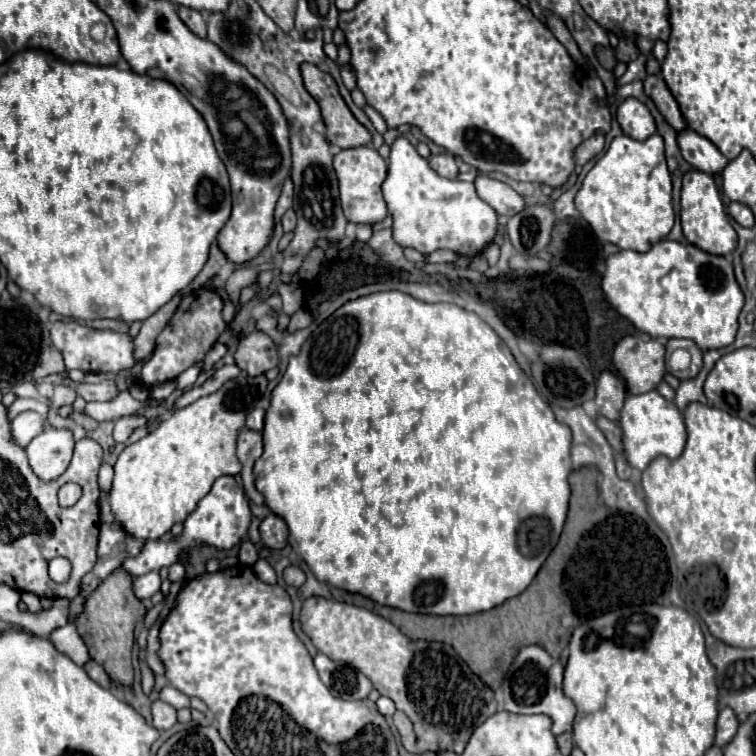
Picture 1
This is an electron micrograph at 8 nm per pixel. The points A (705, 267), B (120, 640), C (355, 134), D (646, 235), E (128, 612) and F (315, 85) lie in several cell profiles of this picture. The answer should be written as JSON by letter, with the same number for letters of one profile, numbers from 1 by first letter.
{"A":1,"B":2,"C":3,"D":4,"E":2,"F":3}

